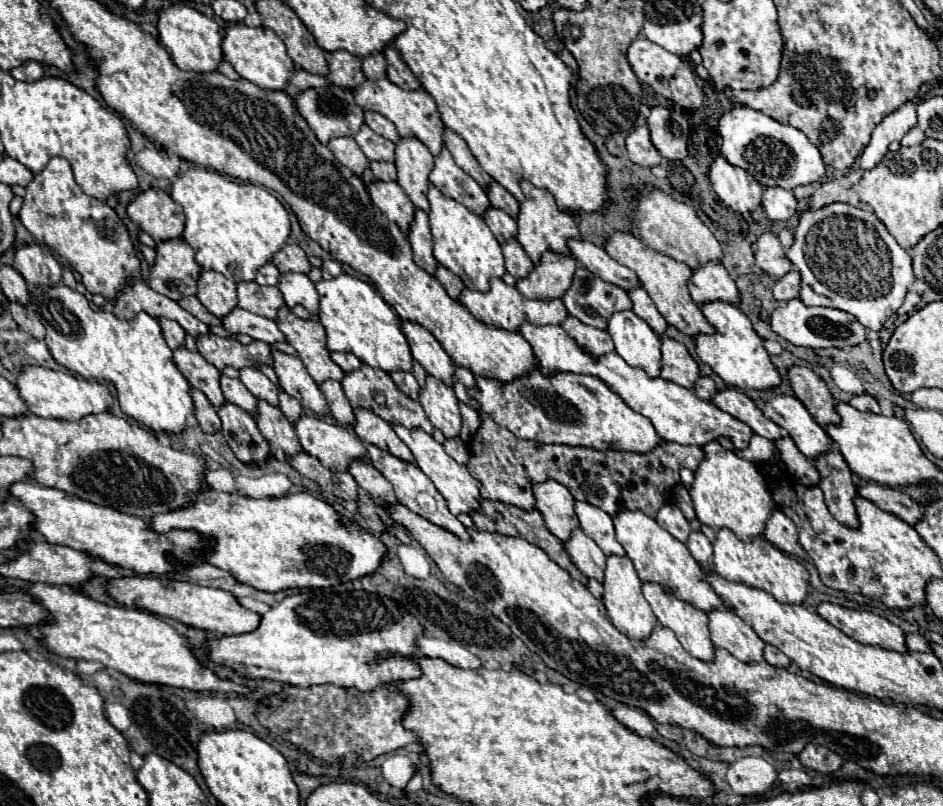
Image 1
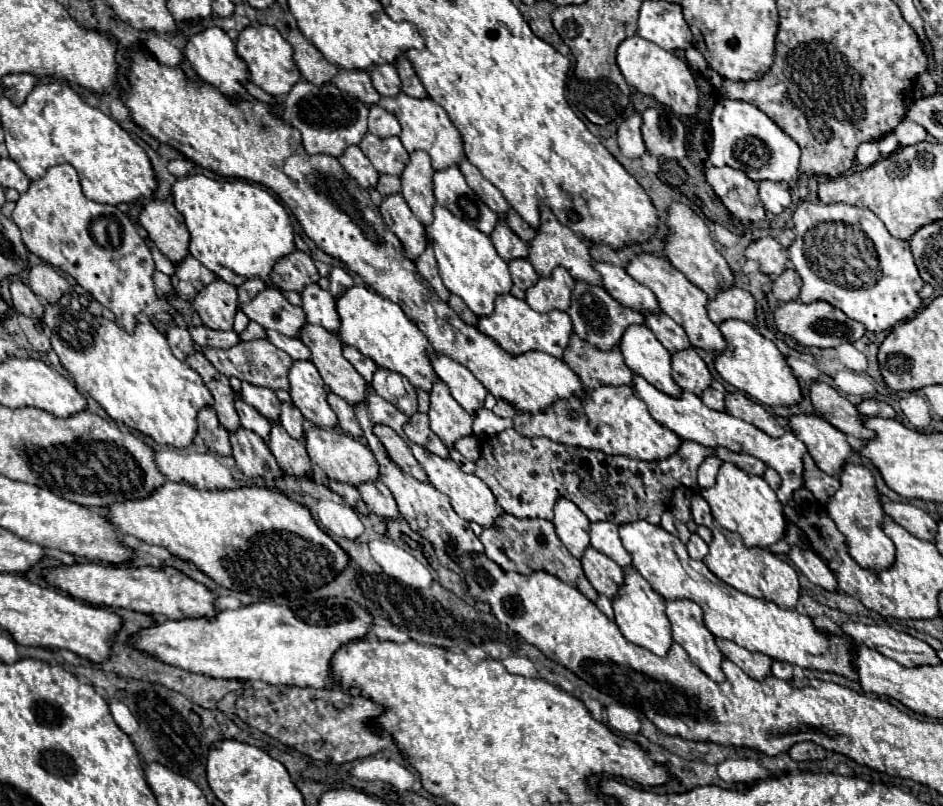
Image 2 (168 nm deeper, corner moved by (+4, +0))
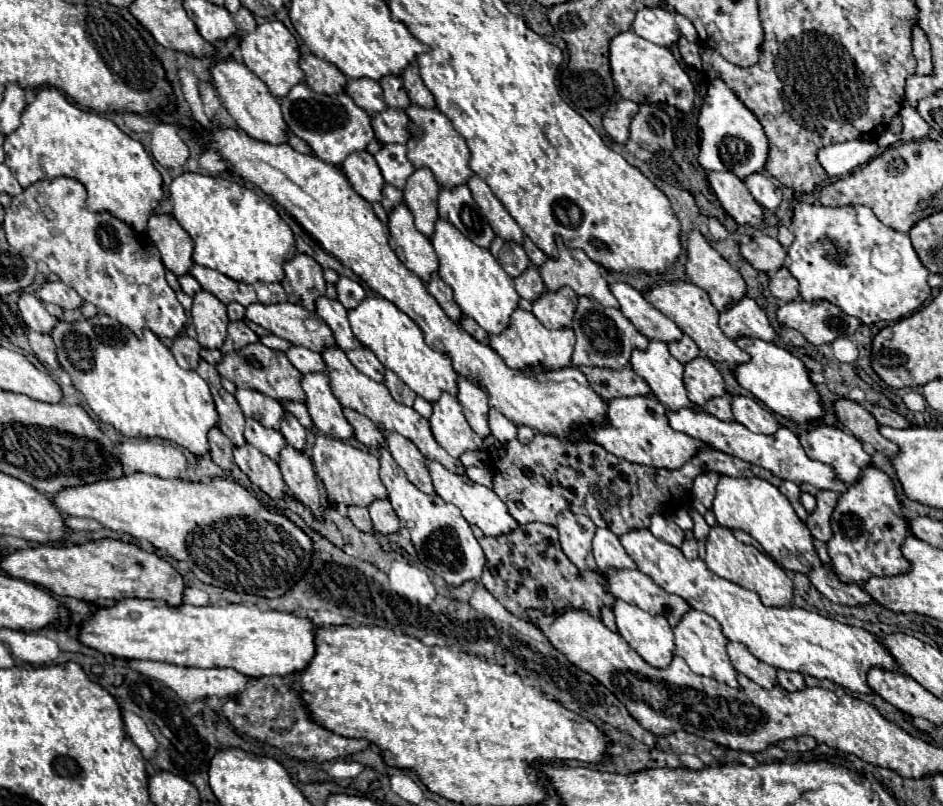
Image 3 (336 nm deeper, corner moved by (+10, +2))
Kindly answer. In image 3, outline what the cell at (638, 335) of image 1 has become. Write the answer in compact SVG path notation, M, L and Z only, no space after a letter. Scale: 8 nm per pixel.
M650 340L646 350L634 350L630 366L640 378L644 378L644 382L668 410L694 406L684 390L684 366L668 352L664 342Z

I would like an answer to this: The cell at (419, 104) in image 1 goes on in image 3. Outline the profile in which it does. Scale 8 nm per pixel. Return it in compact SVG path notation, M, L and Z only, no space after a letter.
M410 104L406 110L406 116L410 118L410 140L406 144L408 148L408 160L414 164L414 168L430 168L436 182L444 188L454 188L458 184L464 184L474 172L470 170L470 150L468 144L464 140L464 136L460 136L452 122L436 108L428 110L416 104Z

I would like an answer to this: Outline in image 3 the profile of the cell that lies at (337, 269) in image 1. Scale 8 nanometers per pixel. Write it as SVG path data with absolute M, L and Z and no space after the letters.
M346 276L338 278L338 282L336 282L336 294L338 294L338 302L344 308L356 308L360 304L360 300L366 296L364 288L356 280L350 280Z

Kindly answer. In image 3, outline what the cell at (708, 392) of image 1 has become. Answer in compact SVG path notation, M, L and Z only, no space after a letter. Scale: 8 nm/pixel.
M716 396L708 400L702 406L708 414L714 414L720 420L732 420L732 410L730 410L730 396Z

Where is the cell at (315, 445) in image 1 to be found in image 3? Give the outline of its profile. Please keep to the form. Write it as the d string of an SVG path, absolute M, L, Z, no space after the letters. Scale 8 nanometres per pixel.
M320 434L316 436L316 442L314 442L312 462L314 462L316 474L324 482L326 492L340 506L350 506L350 504L368 506L376 498L386 498L386 488L382 486L378 476L378 468L380 468L378 456L372 452L364 452L344 440L336 440Z

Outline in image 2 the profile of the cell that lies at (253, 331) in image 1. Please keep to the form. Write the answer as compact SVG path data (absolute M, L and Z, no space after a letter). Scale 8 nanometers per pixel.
M268 330L268 340L270 340L276 348L284 350L286 354L290 354L292 360L310 360L310 350L308 350L308 346L306 346L302 340L298 340L298 338L286 338L284 334L278 334L278 332L274 332L274 330Z

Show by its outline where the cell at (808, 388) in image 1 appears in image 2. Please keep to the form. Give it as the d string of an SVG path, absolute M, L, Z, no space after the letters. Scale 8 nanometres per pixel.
M812 382L810 394L816 412L846 436L854 436L864 442L876 436L870 428L864 426L864 416L858 412L858 408L844 396L840 396L832 386L824 382Z

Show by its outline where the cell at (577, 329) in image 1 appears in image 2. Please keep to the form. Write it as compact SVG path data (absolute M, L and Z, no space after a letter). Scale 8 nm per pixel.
M572 334L562 360L580 376L582 384L588 386L586 390L600 386L632 386L632 370L626 366L618 348L610 352L594 350L594 346Z

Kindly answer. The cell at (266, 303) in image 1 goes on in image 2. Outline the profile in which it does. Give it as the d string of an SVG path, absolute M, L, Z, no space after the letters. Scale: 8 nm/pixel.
M266 288L252 302L242 306L242 312L264 326L266 330L282 332L288 338L298 338L298 332L306 324L306 314L302 306L292 306L280 290Z

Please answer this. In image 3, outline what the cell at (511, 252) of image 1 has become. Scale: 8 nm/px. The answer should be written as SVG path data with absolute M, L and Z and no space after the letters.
M528 266L520 276L514 278L514 284L516 284L516 292L528 302L534 302L546 290L536 266Z

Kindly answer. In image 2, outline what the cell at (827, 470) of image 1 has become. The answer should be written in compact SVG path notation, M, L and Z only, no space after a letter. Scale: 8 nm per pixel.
M846 464L844 472L840 476L840 490L830 498L826 504L828 516L834 520L836 528L844 534L848 554L854 558L854 562L868 570L888 570L894 564L896 548L894 542L884 534L882 524L886 520L886 514L882 510L880 494L876 492L876 480L874 474L862 466L862 464Z

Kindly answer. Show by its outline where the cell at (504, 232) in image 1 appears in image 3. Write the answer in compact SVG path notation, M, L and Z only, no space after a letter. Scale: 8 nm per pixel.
M496 236L492 240L492 246L490 246L490 252L492 256L502 264L502 268L510 274L510 276L518 276L522 274L528 266L530 266L530 260L524 252L524 248L516 242L510 242L510 240L504 240L500 236Z

